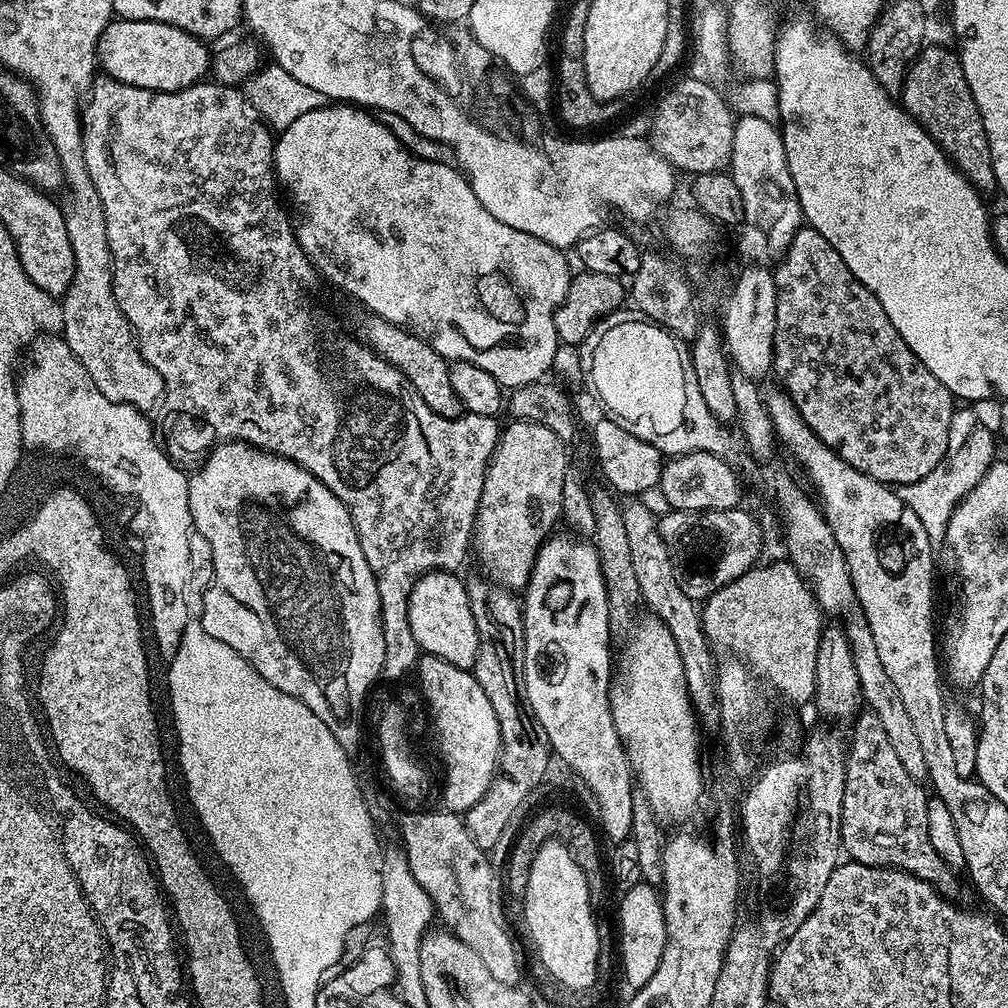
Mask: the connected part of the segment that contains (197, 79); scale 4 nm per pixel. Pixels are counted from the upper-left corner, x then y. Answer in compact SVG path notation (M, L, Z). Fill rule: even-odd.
M116 18L102 30L102 38L98 38L96 58L107 79L155 92L177 92L201 83L209 75L208 48L194 34L166 22Z

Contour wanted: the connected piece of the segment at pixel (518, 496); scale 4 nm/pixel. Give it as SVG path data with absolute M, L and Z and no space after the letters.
M529 420L511 421L512 425L505 427L500 433L500 443L496 446L496 452L492 459L488 461L488 472L484 475L484 485L482 486L482 498L480 505L476 511L476 527L474 529L474 556L480 559L483 575L487 576L490 580L495 580L497 584L502 585L509 590L522 590L528 585L528 579L532 573L532 567L536 561L536 555L540 553L540 548L544 545L545 540L553 535L554 529L552 528L557 523L561 523L562 496L563 496L563 482L566 478L566 472L570 463L570 455L568 456L569 449L558 438L558 434L554 434L554 430L546 430L546 426L538 426Z

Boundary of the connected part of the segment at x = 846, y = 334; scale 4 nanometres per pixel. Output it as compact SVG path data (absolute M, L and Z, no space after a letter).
M807 226L800 227L781 260L784 261L774 268L776 325L772 343L772 372L780 379L779 387L792 399L798 414L802 414L806 426L810 426L810 430L814 430L816 437L827 448L834 450L850 466L854 466L854 470L862 470L862 474L889 486L909 484L926 478L926 474L930 474L930 470L934 470L934 466L938 466L938 462L942 462L942 458L946 454L950 434L950 418L954 411L952 392L946 390L946 386L942 386L942 382L938 382L938 378L934 378L934 374L930 374L930 370L926 370L926 366L914 354L914 350L910 350L910 346L906 346L902 334L898 334L898 330L894 330L894 322L890 322L886 310L882 310L882 302L878 302L878 298L874 298L874 294L870 290L866 290L866 286L862 286L862 282L858 282L858 278L854 278L854 274L850 274L850 266L846 266L846 262L842 262L842 254L838 254L838 250L834 250L834 246L830 246L830 242L826 242L826 238L822 238L822 234L818 234L818 230Z

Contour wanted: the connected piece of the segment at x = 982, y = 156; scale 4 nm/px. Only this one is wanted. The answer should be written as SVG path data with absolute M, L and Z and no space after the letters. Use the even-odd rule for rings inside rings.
M929 43L912 59L904 75L904 86L898 93L899 103L924 127L926 134L938 142L938 146L952 160L952 164L981 194L997 191L994 174L994 158L990 158L990 142L986 138L986 126L982 126L982 114L970 94L966 74L962 70L959 55L951 47Z

